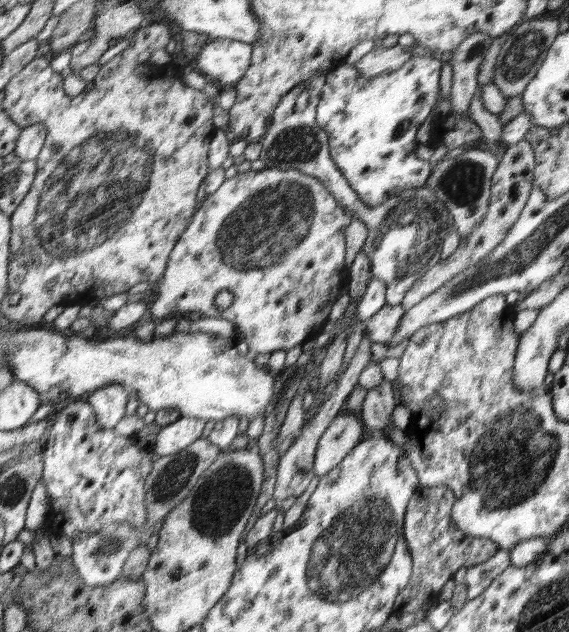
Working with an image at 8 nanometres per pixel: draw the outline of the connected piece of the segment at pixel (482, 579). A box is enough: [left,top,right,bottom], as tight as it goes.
[455,549,512,601]

